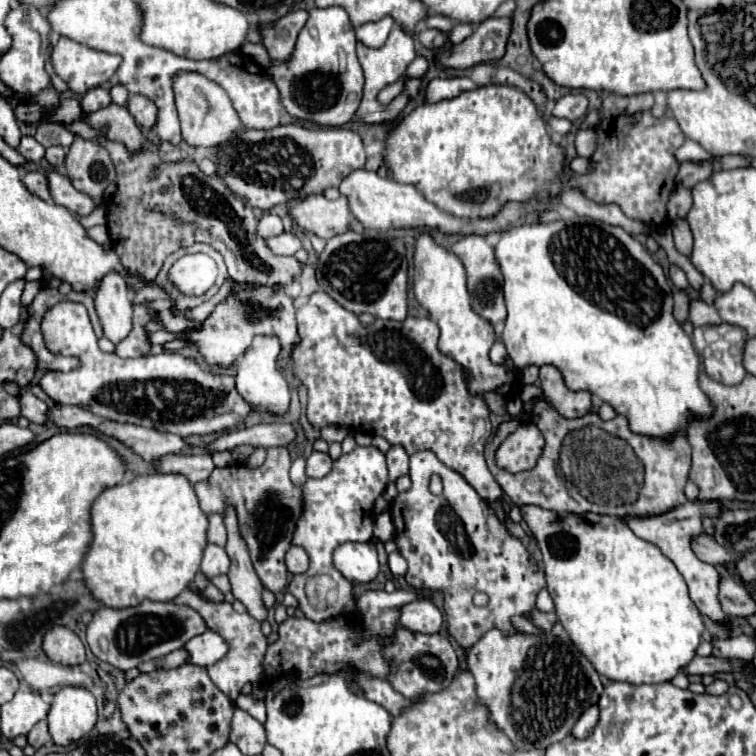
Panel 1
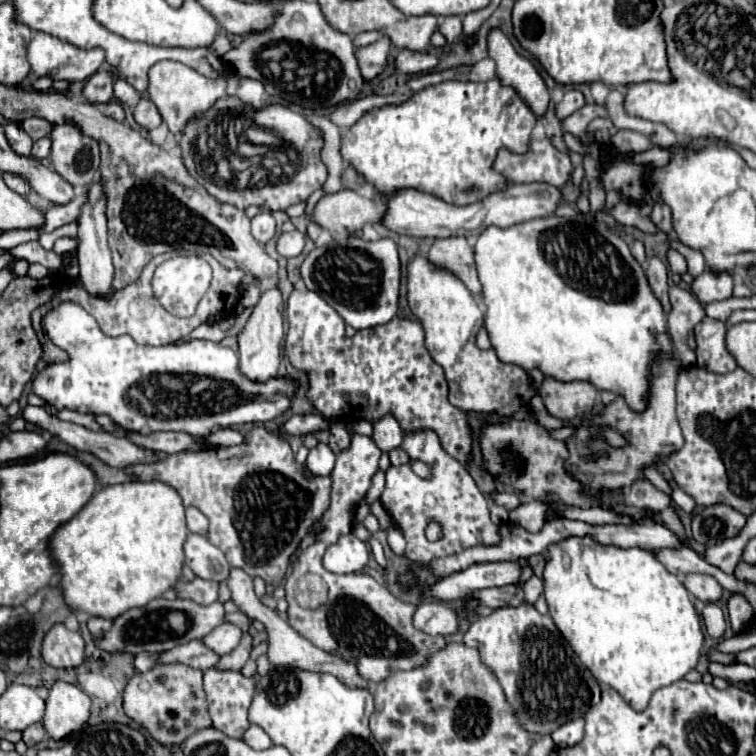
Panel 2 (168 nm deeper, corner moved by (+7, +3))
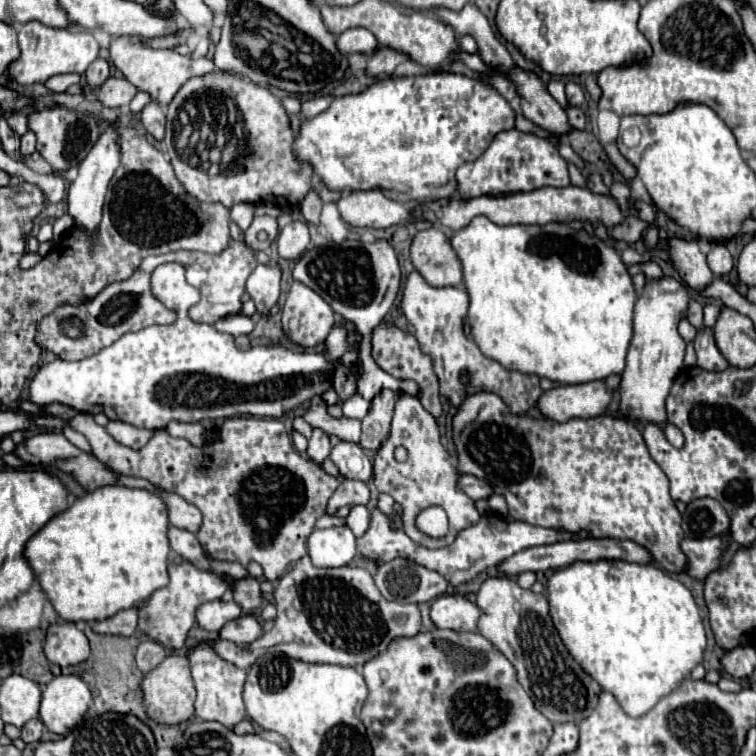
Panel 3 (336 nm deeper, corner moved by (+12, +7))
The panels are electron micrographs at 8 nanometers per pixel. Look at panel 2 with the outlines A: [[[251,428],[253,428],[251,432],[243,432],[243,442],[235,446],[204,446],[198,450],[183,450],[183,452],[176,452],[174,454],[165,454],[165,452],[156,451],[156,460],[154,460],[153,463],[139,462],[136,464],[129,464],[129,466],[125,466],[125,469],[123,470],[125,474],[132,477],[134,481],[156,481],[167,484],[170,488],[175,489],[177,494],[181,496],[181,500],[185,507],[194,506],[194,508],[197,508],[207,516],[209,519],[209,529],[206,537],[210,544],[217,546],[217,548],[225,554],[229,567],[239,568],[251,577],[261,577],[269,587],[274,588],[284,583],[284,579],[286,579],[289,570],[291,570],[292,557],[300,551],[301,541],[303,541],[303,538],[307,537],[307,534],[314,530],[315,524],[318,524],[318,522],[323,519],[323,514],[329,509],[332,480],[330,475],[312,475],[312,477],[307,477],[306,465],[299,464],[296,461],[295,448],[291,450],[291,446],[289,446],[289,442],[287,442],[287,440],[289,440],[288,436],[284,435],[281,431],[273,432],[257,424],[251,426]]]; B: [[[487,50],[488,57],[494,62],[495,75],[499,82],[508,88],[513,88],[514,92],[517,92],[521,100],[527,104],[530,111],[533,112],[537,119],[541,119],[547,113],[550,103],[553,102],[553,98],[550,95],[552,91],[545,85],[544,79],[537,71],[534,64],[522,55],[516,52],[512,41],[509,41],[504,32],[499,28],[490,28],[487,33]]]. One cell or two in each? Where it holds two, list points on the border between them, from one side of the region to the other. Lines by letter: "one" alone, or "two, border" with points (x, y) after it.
A: one
B: one

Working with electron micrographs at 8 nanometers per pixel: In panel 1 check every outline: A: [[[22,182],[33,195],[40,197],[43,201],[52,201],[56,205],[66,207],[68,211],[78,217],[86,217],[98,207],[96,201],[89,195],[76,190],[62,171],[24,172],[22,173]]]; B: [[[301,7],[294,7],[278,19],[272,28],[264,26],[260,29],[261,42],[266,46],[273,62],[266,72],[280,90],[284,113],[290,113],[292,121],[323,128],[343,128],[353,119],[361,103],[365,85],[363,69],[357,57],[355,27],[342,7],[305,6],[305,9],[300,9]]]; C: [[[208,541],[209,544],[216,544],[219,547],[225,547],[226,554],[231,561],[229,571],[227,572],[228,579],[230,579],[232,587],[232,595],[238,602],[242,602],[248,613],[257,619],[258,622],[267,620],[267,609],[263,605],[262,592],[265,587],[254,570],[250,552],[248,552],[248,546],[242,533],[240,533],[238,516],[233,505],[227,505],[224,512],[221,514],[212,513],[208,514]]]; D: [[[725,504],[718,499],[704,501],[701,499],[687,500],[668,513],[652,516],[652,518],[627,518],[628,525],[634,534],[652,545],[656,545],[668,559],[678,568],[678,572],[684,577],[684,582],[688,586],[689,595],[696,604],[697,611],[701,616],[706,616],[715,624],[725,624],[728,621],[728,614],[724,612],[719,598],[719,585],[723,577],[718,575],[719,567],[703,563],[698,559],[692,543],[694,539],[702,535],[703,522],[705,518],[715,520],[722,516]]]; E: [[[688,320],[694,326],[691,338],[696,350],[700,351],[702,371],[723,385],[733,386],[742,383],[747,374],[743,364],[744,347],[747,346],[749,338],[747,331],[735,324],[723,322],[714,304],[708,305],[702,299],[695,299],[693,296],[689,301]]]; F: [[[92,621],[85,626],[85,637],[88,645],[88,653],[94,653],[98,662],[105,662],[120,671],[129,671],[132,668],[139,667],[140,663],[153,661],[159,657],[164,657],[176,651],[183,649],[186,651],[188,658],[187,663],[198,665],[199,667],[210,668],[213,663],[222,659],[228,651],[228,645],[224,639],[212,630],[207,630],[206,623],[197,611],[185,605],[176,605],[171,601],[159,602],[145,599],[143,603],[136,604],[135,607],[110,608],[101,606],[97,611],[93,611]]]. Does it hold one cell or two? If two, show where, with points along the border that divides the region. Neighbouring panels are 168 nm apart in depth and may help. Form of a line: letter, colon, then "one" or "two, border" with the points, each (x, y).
A: two, border (46, 173), (48, 187), (51, 200)
B: two, border (308, 7), (308, 18), (297, 34), (291, 56), (284, 62), (273, 64)
C: two, border (221, 514), (220, 516), (226, 530), (225, 546)
D: one
E: two, border (722, 322), (699, 325), (694, 328)
F: two, border (206, 630), (192, 636), (180, 647)

